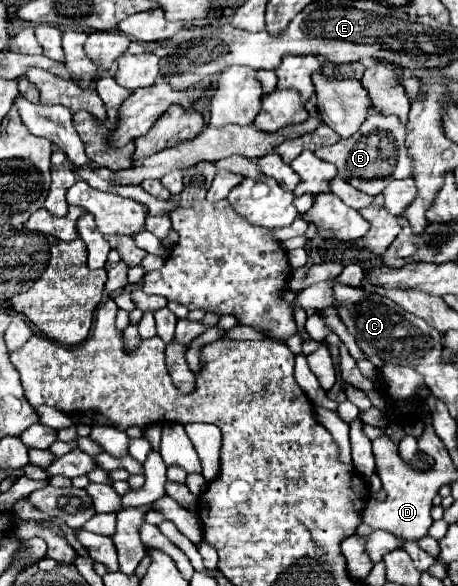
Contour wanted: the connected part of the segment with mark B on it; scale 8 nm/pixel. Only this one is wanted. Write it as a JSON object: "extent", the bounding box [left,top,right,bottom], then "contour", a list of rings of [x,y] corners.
{"extent":[314,114,412,196],"contour":[[[370,114],[352,138],[342,138],[332,146],[322,146],[314,154],[326,162],[332,162],[338,168],[338,176],[350,182],[356,190],[376,196],[392,180],[404,180],[412,176],[412,160],[406,154],[404,138],[406,126],[396,116]]]}

